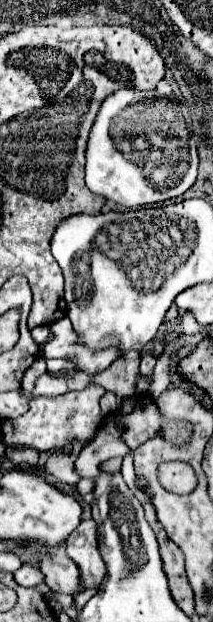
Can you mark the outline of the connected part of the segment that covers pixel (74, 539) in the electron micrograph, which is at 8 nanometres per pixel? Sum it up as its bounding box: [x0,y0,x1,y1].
[65,520,107,588]

